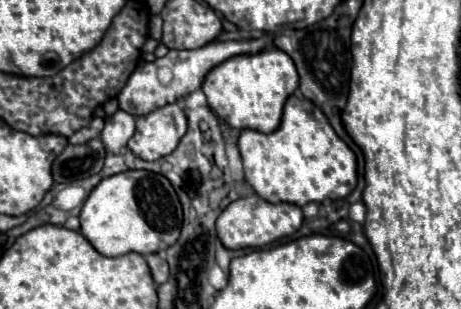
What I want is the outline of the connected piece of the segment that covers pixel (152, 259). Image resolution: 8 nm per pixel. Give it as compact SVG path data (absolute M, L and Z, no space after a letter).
M147 254L145 256L149 268L151 268L151 274L153 274L153 280L157 284L163 284L167 278L169 278L169 264L165 260L163 254Z

